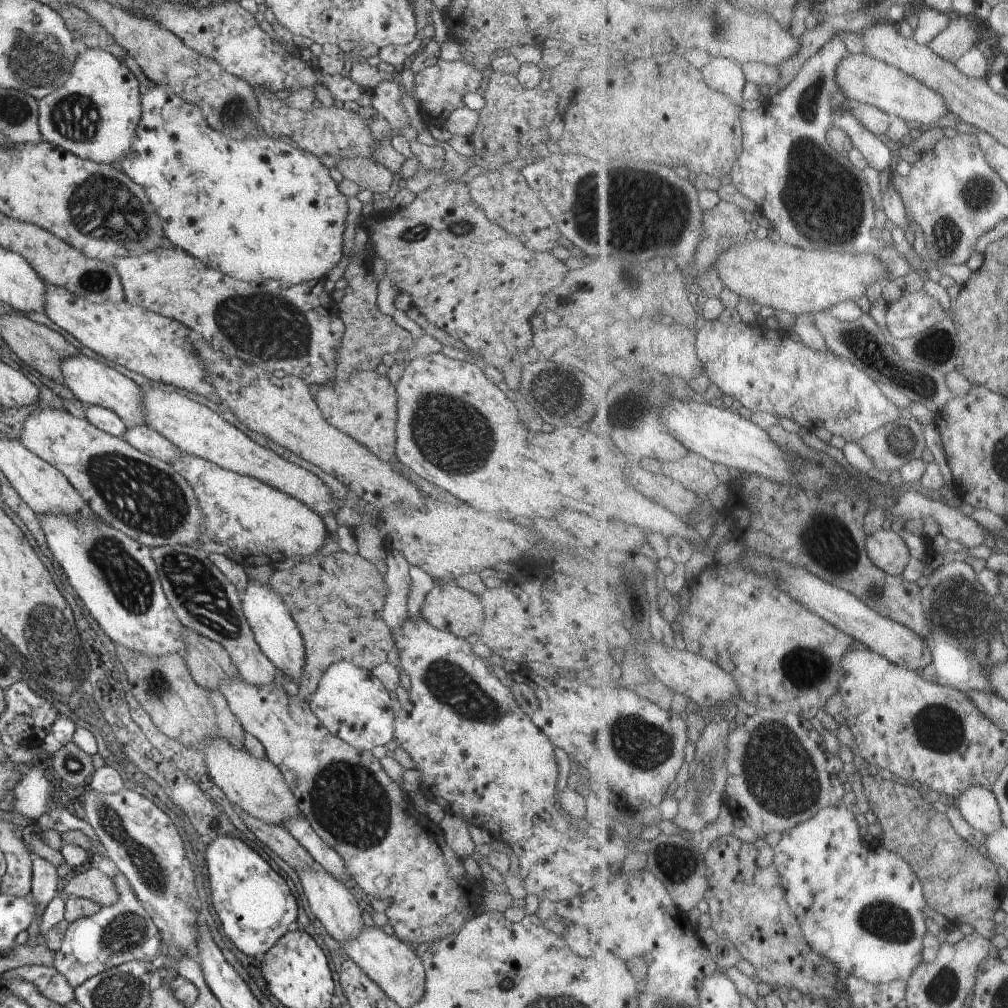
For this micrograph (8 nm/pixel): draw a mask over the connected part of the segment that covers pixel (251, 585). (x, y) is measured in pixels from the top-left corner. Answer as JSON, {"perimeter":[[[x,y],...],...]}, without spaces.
{"perimeter":[[[251,575],[249,577],[251,581],[248,583],[248,588],[241,595],[243,615],[246,616],[252,632],[254,632],[254,638],[256,638],[258,646],[268,657],[268,660],[274,663],[279,672],[287,674],[290,678],[293,678],[294,682],[299,683],[302,678],[306,656],[305,642],[298,630],[298,625],[286,610],[282,598],[276,592],[272,592],[270,585],[262,584],[257,579],[253,579]]]}

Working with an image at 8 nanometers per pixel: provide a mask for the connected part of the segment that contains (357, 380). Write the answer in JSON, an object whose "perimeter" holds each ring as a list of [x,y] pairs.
{"perimeter":[[[376,370],[357,372],[345,378],[340,385],[333,382],[328,386],[315,389],[313,395],[323,417],[334,428],[366,446],[368,450],[376,454],[376,457],[392,462],[392,466],[396,466],[400,474],[410,478],[416,486],[418,485],[418,488],[425,491],[428,481],[405,467],[395,456],[398,396],[388,376],[382,376]]]}

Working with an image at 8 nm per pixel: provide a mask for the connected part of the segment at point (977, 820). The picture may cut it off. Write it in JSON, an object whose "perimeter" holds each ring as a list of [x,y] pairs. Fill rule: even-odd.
{"perimeter":[[[972,786],[972,790],[956,799],[956,803],[972,826],[990,836],[1006,826],[1003,806],[996,791],[984,786]]]}

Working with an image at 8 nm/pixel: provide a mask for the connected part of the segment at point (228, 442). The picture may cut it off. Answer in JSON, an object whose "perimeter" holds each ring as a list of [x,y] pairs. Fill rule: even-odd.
{"perimeter":[[[148,386],[148,389],[144,388],[143,391],[142,406],[144,406],[144,416],[146,416],[145,425],[158,431],[184,454],[192,454],[236,474],[260,480],[280,490],[282,494],[288,494],[300,500],[321,517],[328,514],[335,516],[338,513],[339,506],[330,488],[316,474],[287,461],[271,449],[250,439],[244,432],[228,423],[206,405],[180,392],[170,392],[170,390],[151,386]]]}

